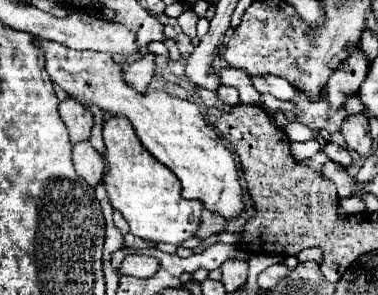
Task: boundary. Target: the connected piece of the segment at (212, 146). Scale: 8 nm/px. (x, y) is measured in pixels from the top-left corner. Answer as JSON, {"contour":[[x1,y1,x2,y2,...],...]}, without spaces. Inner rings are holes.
{"contour":[[37,41,37,45,47,55,45,69,49,77,73,99,83,105,95,103,101,111,123,115,131,121,143,147,147,147,147,151,165,167,169,167,181,181,183,199,199,199,205,209,219,213,225,219,235,219,245,211,243,189,239,183,233,153,207,125,195,103,167,95,163,91,139,95,123,81,121,65,115,63,107,53,75,51,51,41]]}

